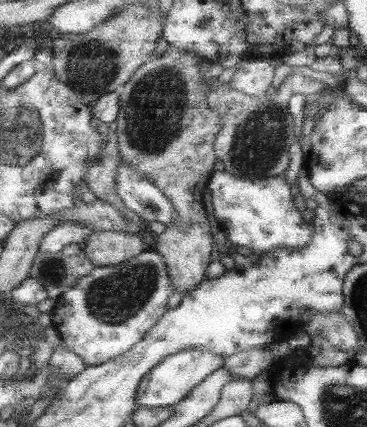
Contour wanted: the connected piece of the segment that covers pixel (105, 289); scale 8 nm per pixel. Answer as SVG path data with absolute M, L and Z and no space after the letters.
M153 248L141 255L111 267L95 266L87 277L68 289L51 311L51 325L59 330L69 351L76 353L88 366L98 366L126 354L135 344L145 339L147 332L166 314L167 301L174 287L163 256Z

